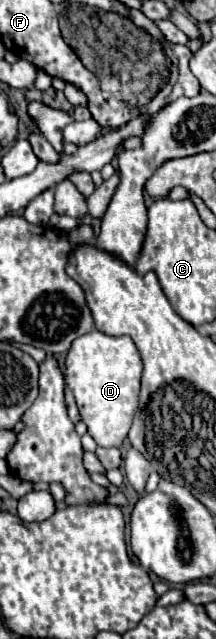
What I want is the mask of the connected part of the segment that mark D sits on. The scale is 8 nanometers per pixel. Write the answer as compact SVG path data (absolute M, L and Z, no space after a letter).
M92 330L72 342L72 348L66 354L64 380L74 392L82 422L88 426L88 434L98 446L120 446L128 436L134 412L138 408L140 376L142 358L130 336L114 338Z

